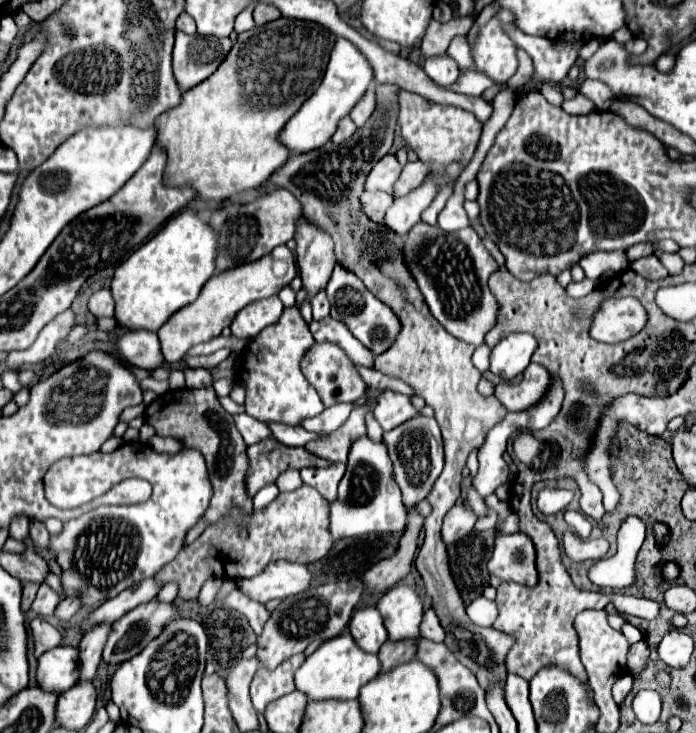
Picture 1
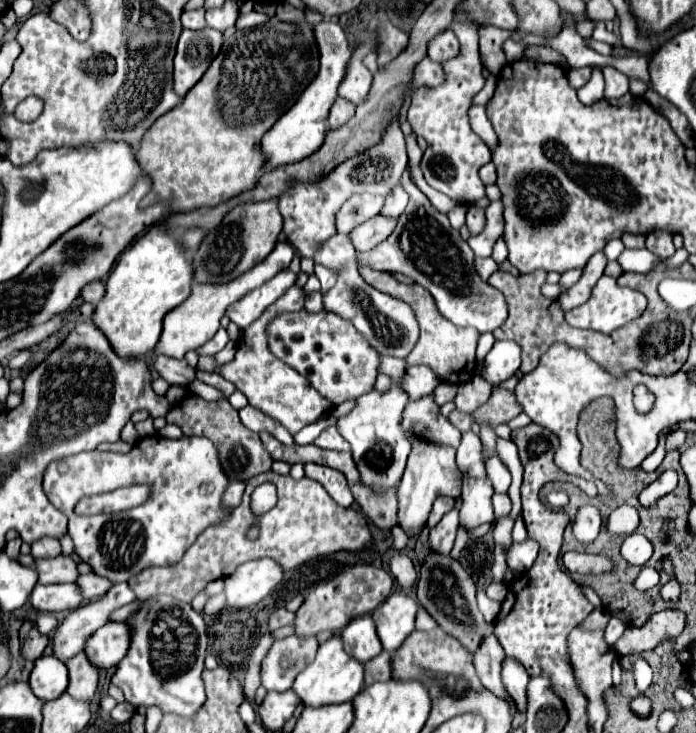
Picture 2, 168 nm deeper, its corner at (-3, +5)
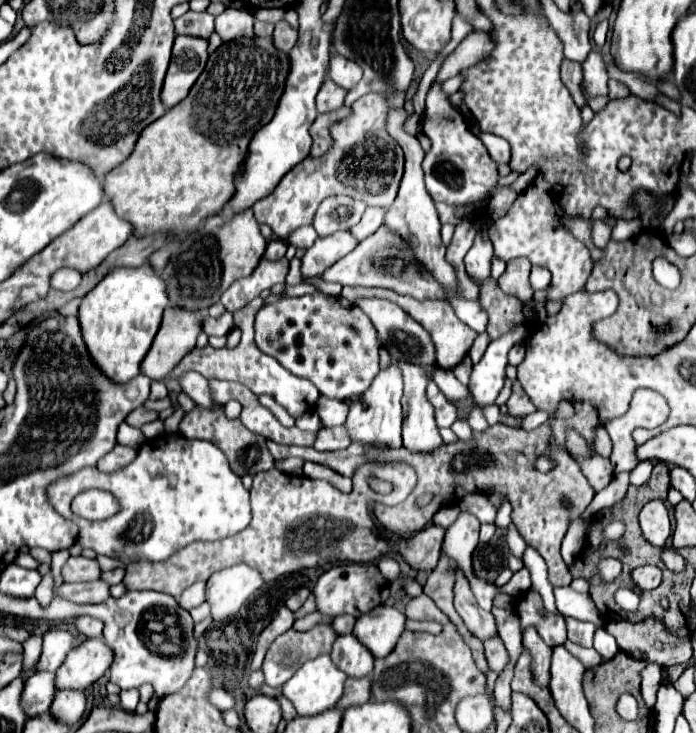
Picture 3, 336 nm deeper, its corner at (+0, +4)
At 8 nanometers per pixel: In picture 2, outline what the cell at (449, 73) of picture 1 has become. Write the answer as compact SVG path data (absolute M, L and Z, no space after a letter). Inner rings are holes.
M445 31L441 35L437 35L435 39L431 39L429 43L429 59L437 61L437 63L445 63L447 59L453 59L459 55L459 41L455 39L453 31Z

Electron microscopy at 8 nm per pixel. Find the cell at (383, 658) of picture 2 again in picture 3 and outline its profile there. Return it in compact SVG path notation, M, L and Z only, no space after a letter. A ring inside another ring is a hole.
M348 678L344 696L338 700L336 708L344 712L350 706L360 706L370 700L370 678Z

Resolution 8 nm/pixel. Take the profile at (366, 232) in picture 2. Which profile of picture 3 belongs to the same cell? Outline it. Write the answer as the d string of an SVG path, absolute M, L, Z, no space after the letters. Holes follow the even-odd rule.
M348 230L336 232L326 238L318 238L304 254L302 258L302 276L304 278L316 278L320 276L328 266L332 266L336 260L352 252L356 248L356 240Z

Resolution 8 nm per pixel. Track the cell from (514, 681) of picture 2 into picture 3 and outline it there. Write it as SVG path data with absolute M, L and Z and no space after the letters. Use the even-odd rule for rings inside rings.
M498 634L492 636L492 640L484 640L484 654L486 654L488 666L500 674L508 662L508 652Z

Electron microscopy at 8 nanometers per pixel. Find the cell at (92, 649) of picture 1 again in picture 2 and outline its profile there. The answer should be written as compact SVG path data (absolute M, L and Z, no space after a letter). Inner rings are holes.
M81 651L67 661L69 667L69 687L67 693L75 699L91 701L99 685L99 669L87 659L87 653Z

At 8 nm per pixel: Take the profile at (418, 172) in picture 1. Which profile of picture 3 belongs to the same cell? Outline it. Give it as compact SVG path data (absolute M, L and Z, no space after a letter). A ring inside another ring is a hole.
M368 208L362 216L362 220L350 228L352 236L360 242L364 240L366 236L374 234L378 230L378 226L384 222L384 216L386 216L386 208Z

